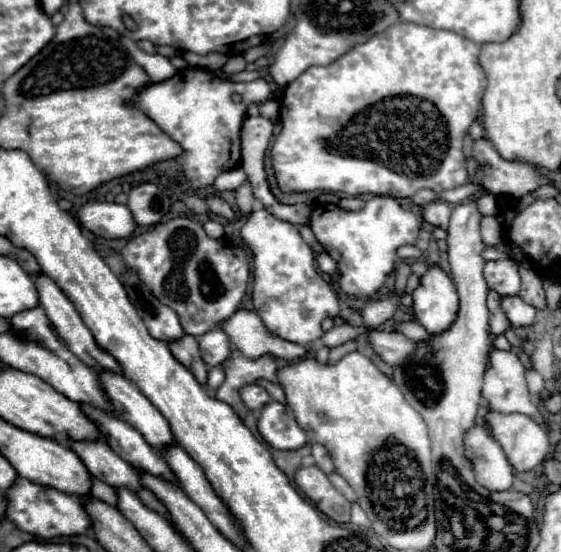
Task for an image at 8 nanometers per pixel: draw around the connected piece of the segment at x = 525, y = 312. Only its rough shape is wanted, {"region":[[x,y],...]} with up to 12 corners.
{"region":[[501,297],[501,309],[513,327],[535,321],[537,309],[521,297]]}

